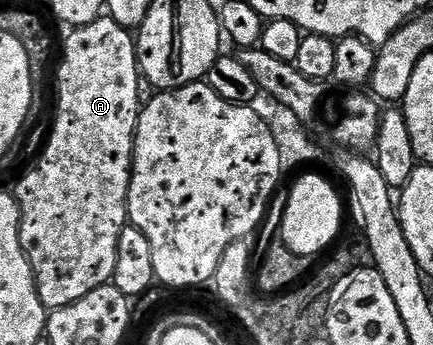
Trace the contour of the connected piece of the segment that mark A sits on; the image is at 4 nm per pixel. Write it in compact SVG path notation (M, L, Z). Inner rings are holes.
M99 18L88 22L82 28L74 28L66 40L66 49L62 52L62 65L58 68L58 117L54 120L54 129L50 132L50 141L38 160L38 165L18 184L16 195L22 221L20 222L20 242L24 246L24 254L32 266L32 274L36 282L36 290L40 294L40 302L47 310L72 306L72 302L80 302L84 294L92 294L100 286L111 283L116 270L116 246L120 243L120 234L128 227L126 207L128 206L128 190L130 189L130 171L134 168L134 135L138 125L138 113L142 107L138 97L140 69L138 66L138 46L131 29L120 26L115 20Z

